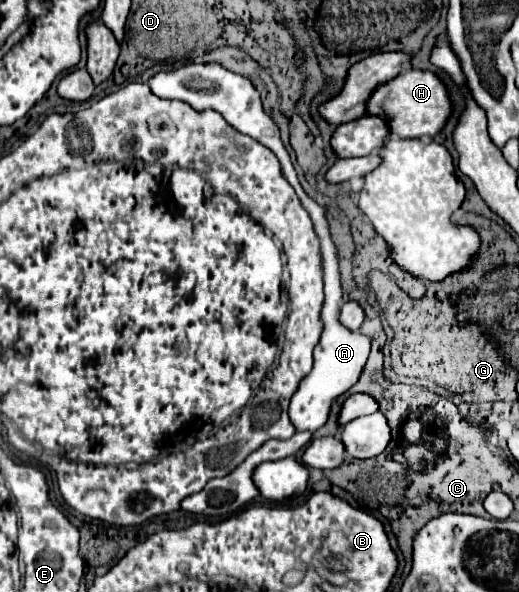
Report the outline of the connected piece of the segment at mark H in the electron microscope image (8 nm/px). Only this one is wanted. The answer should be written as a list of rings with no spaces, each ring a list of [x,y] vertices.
[[[404,70],[400,76],[376,88],[368,100],[368,114],[376,114],[390,120],[392,134],[400,138],[432,138],[442,132],[452,116],[452,100],[446,84],[430,70]]]

